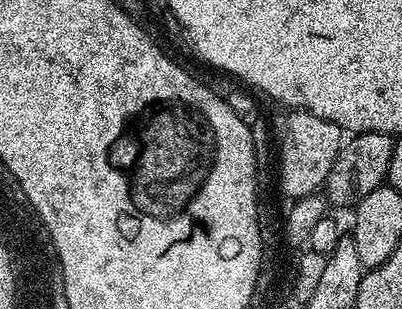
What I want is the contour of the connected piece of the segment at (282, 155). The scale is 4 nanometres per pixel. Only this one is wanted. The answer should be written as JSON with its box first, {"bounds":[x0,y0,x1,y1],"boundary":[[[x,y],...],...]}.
{"bounds":[279,109,345,199],"boundary":[[[304,109],[288,112],[283,142],[279,145],[279,185],[287,199],[318,193],[327,184],[327,176],[341,151],[345,131],[337,123],[307,113]]]}

